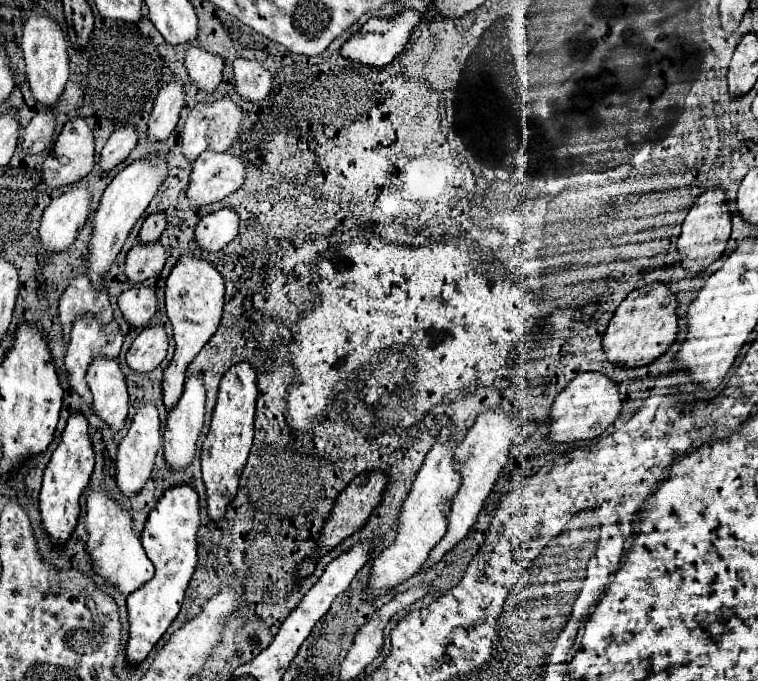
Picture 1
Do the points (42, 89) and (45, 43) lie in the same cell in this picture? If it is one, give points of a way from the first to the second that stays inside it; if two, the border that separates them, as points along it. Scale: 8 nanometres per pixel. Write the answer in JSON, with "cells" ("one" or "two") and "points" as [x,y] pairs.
{"cells":"one","points":[[44,65]]}

